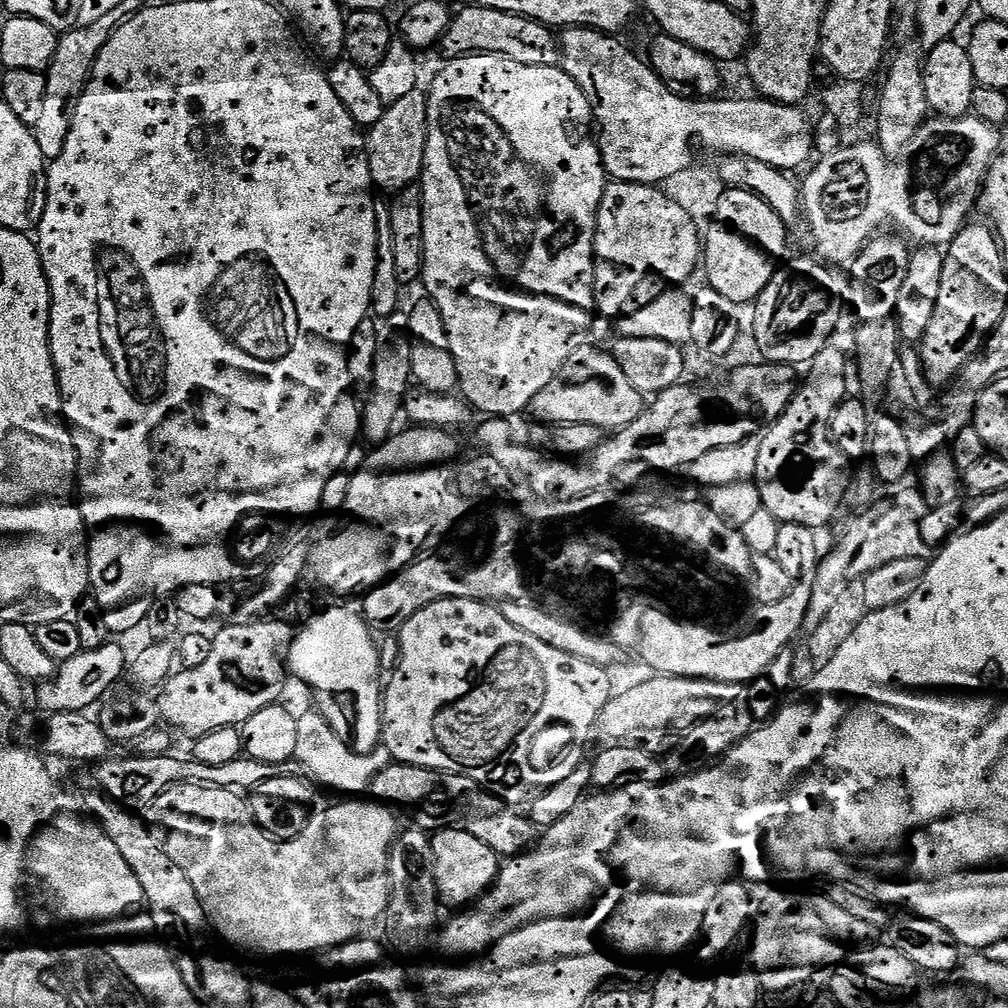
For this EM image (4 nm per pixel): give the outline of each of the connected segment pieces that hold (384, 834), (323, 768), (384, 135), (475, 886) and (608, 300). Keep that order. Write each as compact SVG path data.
M175 784L161 794L152 805L150 813L173 836L166 840L166 847L170 858L182 870L186 870L186 878L198 894L202 906L208 911L208 919L212 921L213 928L229 945L237 944L248 952L261 952L268 958L283 958L285 956L298 956L301 954L319 954L329 948L336 948L340 944L346 944L361 935L363 928L368 928L379 916L383 917L388 911L388 899L392 897L392 877L388 875L388 859L392 857L392 844L398 835L396 828L396 816L391 807L380 802L372 804L336 804L325 812L317 811L308 817L308 825L301 830L293 840L277 840L263 832L256 825L256 819L252 817L252 810L247 799L244 800L239 791L230 788L213 788L206 784Z
M319 714L299 717L298 750L294 760L297 765L302 764L320 783L336 792L365 793L371 789L379 772L387 764L393 763L390 750L383 746L375 748L373 752L356 752Z
M423 91L411 92L406 98L387 105L382 118L366 132L366 155L373 185L387 194L413 187L424 171L427 137L428 97Z
M445 826L432 836L434 850L434 878L436 891L443 903L468 906L480 899L496 880L502 863L486 842L478 842L474 834L470 834L460 826Z
M612 182L605 187L596 215L594 259L596 273L592 279L592 296L596 299L595 311L604 318L626 317L649 306L668 289L687 285L687 280L702 264L702 232L690 214L658 187Z

